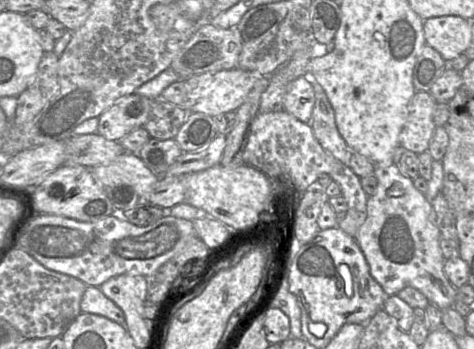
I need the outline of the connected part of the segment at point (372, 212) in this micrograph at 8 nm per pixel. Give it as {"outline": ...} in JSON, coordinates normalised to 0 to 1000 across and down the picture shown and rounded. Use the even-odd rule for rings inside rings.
{"outline":[[[835,464],[823,473],[793,473],[789,501],[795,542],[774,573],[774,625],[757,653],[751,691],[781,768],[783,791],[802,814],[819,848],[838,845],[854,822],[884,831],[907,868],[937,888],[956,880],[964,860],[964,828],[937,782],[935,736],[928,713],[930,670],[918,639],[918,610],[897,559],[873,533],[871,516],[846,499]]]}

